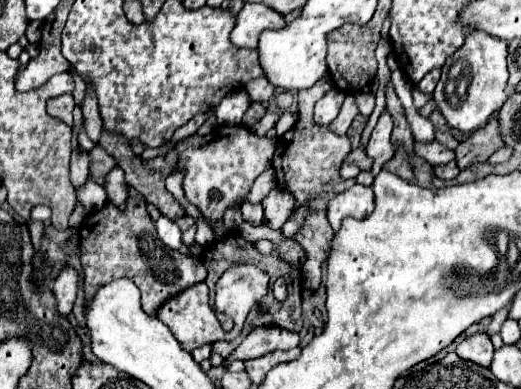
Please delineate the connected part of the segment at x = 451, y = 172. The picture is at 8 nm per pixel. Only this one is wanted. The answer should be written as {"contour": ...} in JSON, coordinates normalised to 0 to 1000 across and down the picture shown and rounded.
{"contour":[[[868,411],[868,416],[852,422],[852,427],[833,427],[833,432],[829,432],[829,442],[833,442],[841,458],[848,458],[848,463],[864,463],[864,458],[875,458],[883,437],[879,437],[875,416]]]}

